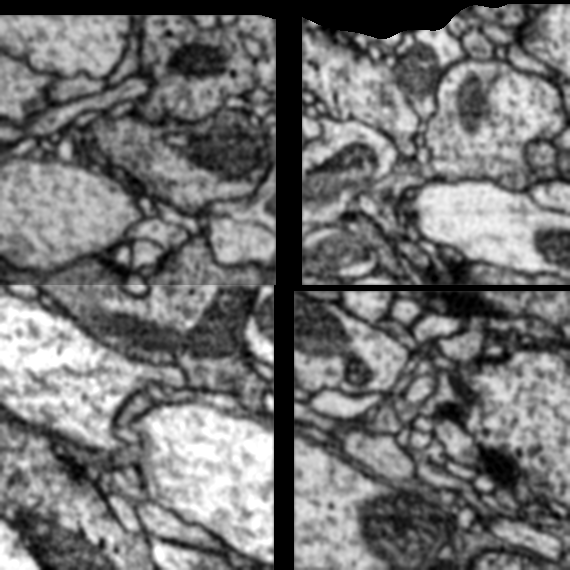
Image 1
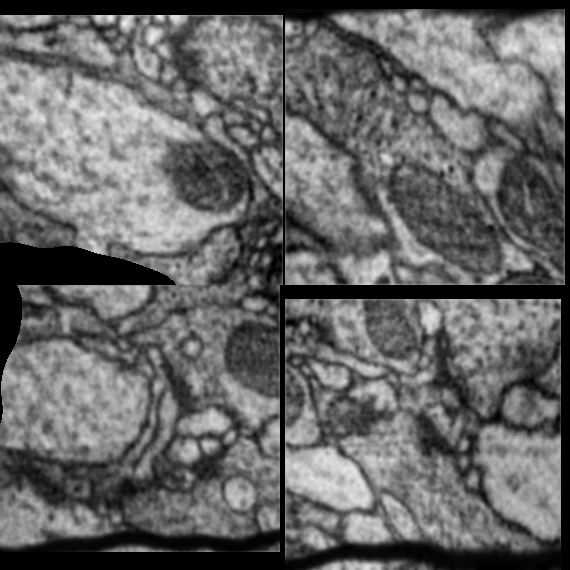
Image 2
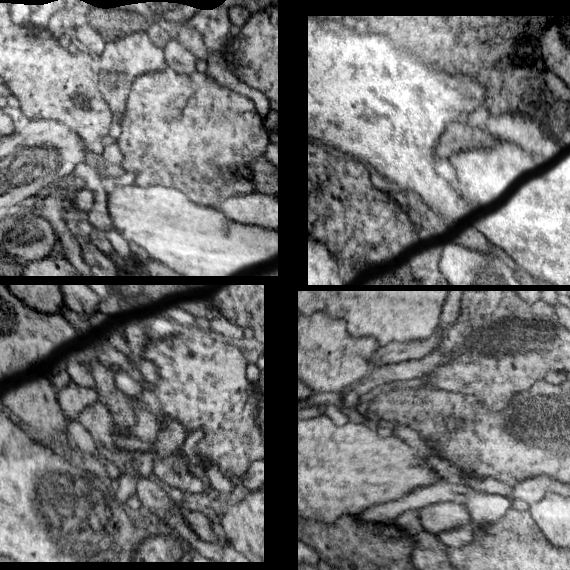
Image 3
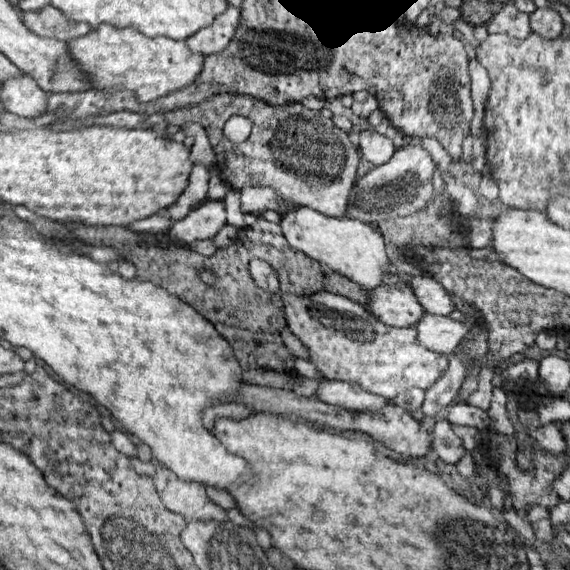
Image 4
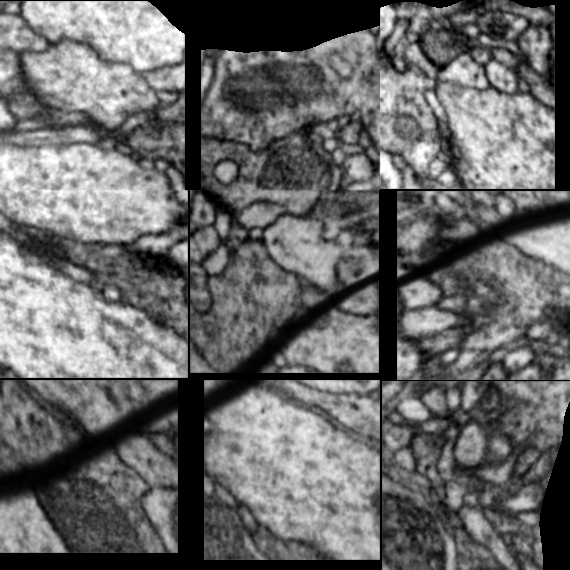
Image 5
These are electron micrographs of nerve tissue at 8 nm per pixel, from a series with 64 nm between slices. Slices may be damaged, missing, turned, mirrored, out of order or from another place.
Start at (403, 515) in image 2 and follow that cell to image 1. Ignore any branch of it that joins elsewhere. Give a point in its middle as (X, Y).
(407, 311)

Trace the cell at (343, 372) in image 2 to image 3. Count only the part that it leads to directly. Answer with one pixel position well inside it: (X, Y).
(2, 124)

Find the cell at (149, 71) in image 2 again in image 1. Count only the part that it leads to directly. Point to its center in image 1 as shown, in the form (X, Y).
(419, 440)

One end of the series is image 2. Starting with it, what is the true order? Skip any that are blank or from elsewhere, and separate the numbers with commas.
2, 4, 5, 3, 1

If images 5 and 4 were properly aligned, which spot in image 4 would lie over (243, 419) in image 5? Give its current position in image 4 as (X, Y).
(267, 450)

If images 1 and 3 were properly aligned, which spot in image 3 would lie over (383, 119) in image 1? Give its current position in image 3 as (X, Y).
(76, 119)

